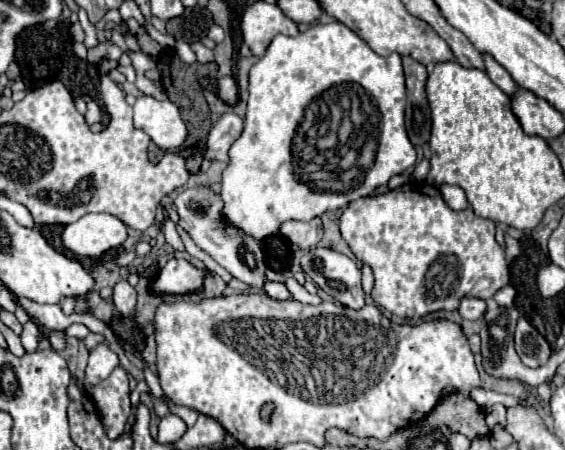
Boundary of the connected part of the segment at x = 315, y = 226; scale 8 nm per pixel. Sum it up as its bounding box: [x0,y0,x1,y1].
[280,218,322,250]

